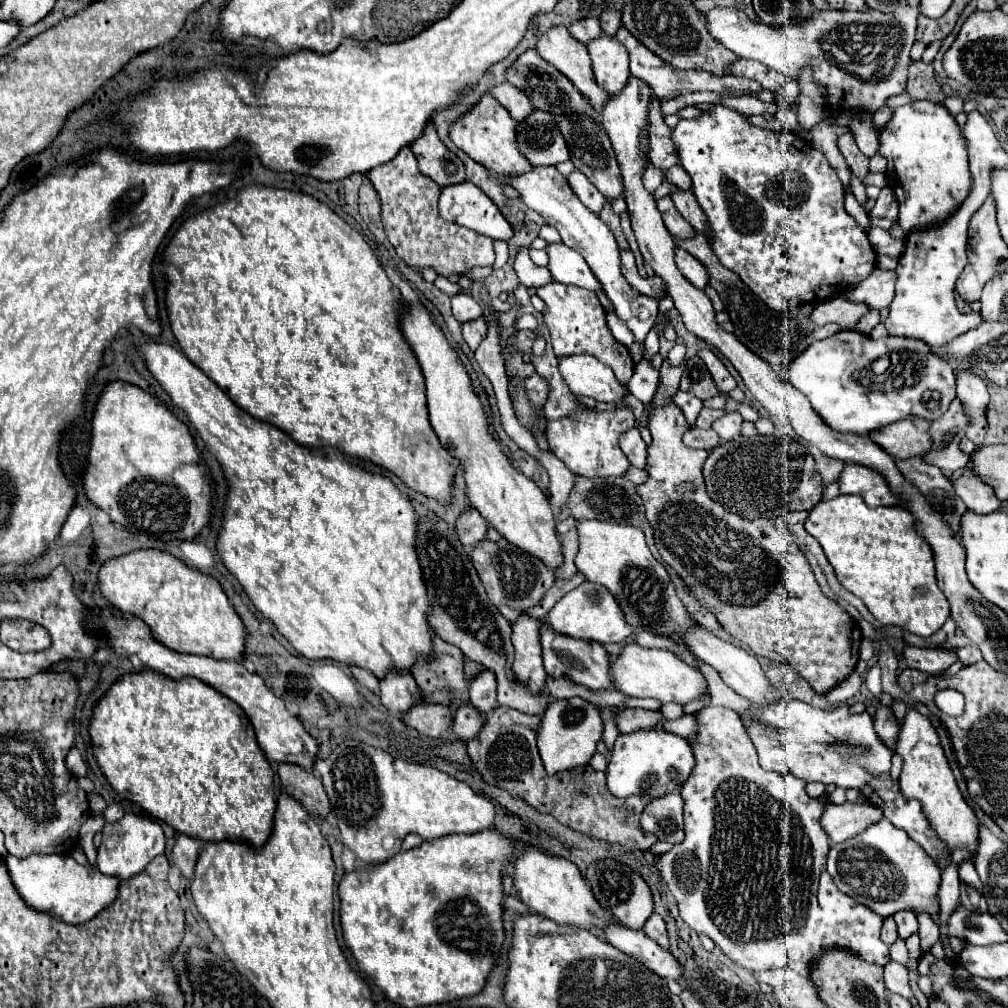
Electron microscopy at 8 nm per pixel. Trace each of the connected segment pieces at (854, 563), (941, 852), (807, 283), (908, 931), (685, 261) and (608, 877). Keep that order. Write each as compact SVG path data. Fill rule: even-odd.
M837 495L809 511L805 529L819 541L839 583L859 597L883 625L903 627L931 637L949 619L949 601L937 587L929 543L917 531L917 519L901 505L871 509L859 495Z
M787 699L785 703L777 703L777 707L769 707L769 711L755 707L755 715L757 723L749 725L747 735L757 749L761 767L777 773L791 773L805 783L819 781L825 785L859 789L873 805L883 807L885 817L891 819L895 827L905 829L929 857L949 857L949 847L927 821L921 801L907 799L899 789L899 781L891 779L893 751L873 731L869 713L851 713L847 705L827 711L797 699Z
M715 105L711 109L707 109L703 115L695 117L695 119L681 119L679 125L673 129L673 143L679 151L679 159L681 165L685 167L685 171L691 175L693 179L693 193L703 209L703 213L709 219L709 225L713 229L711 233L711 249L715 251L715 255L719 257L719 261L729 267L731 271L735 271L739 275L739 279L759 297L763 299L769 307L773 307L775 311L785 311L791 307L799 307L805 303L821 303L821 299L829 299L829 297L837 297L843 295L847 291L847 287L855 281L863 281L871 275L871 271L875 269L875 251L871 249L871 243L865 235L865 231L861 231L861 227L857 227L857 223L853 223L853 217L847 215L845 211L845 189L835 173L835 169L829 165L827 157L809 147L805 141L801 141L797 135L793 133L775 133L775 131L767 131L761 127L755 127L747 121L745 115L725 107L725 105Z
M901 911L901 913L893 915L893 919L895 919L895 923L897 923L899 939L903 939L903 941L905 941L907 937L911 937L913 933L917 933L917 931L919 931L917 917L915 917L913 913L909 913L909 911Z
M677 249L675 251L675 263L679 267L679 271L699 289L705 289L709 283L709 271L703 267L701 261L697 261L691 253L687 253L685 249Z
M599 859L593 861L585 873L585 879L589 881L597 901L611 911L621 925L629 927L629 929L641 929L645 925L645 921L649 919L649 915L653 913L653 895L649 885L643 881L643 877L633 871L629 865L615 861L615 859Z

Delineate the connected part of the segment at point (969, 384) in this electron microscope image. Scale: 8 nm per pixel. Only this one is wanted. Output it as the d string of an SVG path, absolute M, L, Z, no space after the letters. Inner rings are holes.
M959 369L955 373L957 377L957 397L961 399L965 413L973 419L973 423L967 427L967 437L981 445L987 433L987 403L989 403L989 391L987 383L973 371L973 369Z

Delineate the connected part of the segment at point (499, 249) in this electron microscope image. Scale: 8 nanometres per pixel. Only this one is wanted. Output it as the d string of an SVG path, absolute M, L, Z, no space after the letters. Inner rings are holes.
M495 241L495 253L497 253L497 259L493 263L493 269L499 269L503 267L507 261L509 261L509 247L505 241Z

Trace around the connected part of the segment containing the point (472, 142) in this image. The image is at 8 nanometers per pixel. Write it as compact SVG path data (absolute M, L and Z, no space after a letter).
M489 93L483 95L481 101L469 113L465 113L461 119L457 119L453 123L449 137L473 161L477 161L479 165L483 165L499 175L507 175L507 177L523 175L533 169L529 159L517 147L517 123L511 119L507 109L497 99L493 99Z

